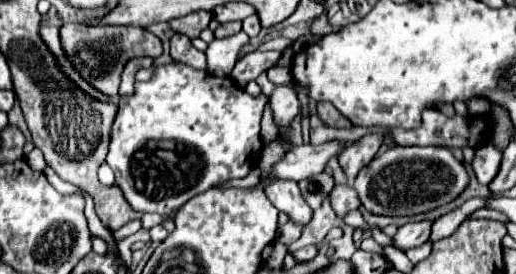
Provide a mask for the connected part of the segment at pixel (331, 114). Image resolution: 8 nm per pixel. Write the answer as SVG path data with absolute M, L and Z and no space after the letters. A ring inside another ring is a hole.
M320 102L320 104L316 106L316 110L318 110L320 120L322 120L326 126L336 126L338 120L340 120L340 116L342 116L330 102Z

